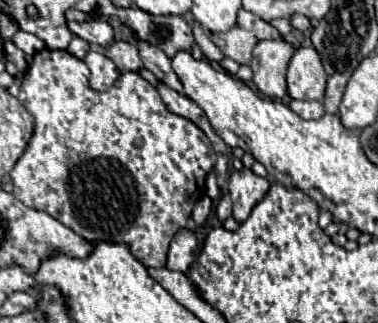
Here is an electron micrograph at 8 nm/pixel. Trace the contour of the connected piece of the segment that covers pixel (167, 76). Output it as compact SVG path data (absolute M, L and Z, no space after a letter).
M138 42L138 50L140 50L140 58L144 62L144 68L148 68L160 82L170 86L178 94L184 94L182 82L176 78L176 72L172 70L172 64L170 64L170 58L160 48L156 48L156 46L152 48L146 42Z

